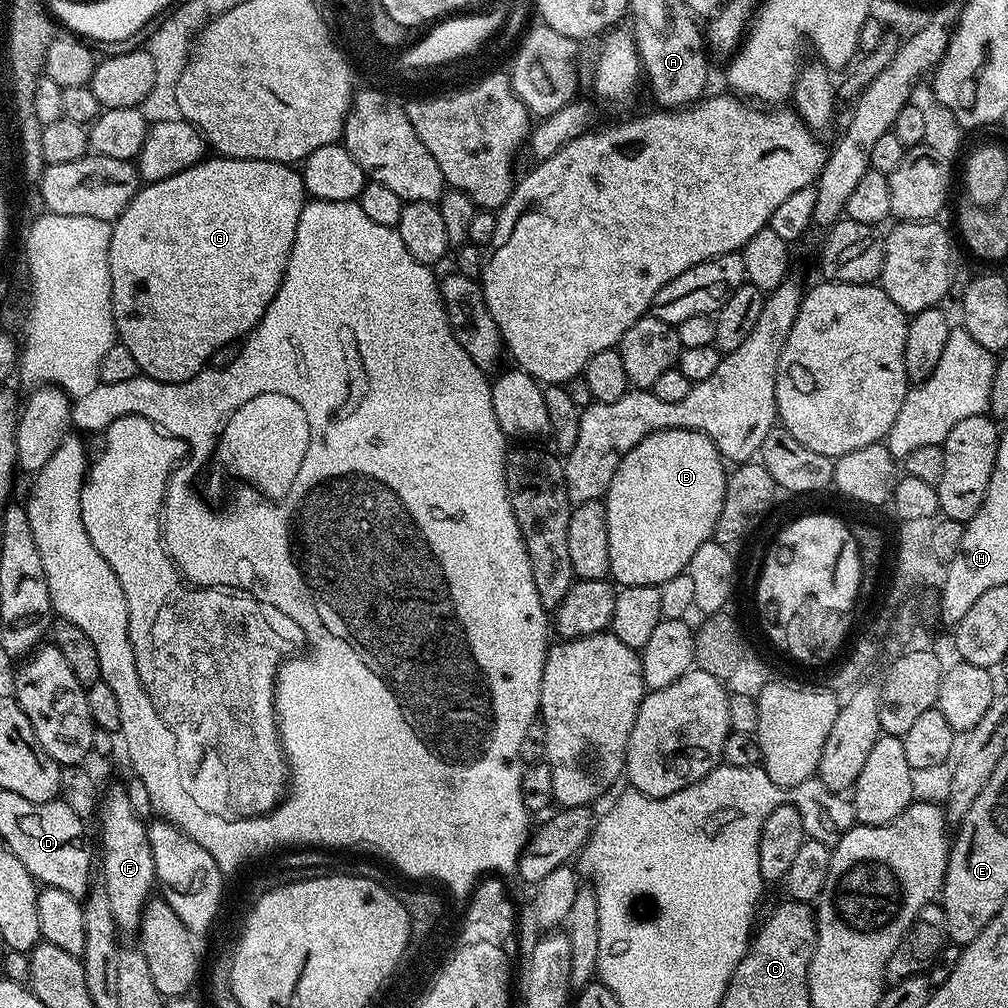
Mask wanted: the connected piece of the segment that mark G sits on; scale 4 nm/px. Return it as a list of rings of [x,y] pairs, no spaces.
[[[217,155],[216,160],[205,158],[199,164],[190,166],[186,170],[182,170],[178,174],[174,174],[170,178],[162,178],[162,182],[154,182],[153,184],[144,184],[140,191],[128,205],[126,210],[112,224],[112,237],[110,238],[110,250],[108,251],[108,265],[110,266],[110,282],[112,283],[112,313],[114,314],[114,322],[116,323],[116,335],[119,343],[126,346],[126,350],[130,350],[130,354],[134,354],[134,362],[138,362],[141,373],[150,378],[154,378],[158,382],[170,382],[177,384],[178,382],[186,382],[190,378],[194,378],[200,372],[203,372],[206,365],[211,361],[214,350],[218,350],[218,346],[226,346],[226,342],[231,340],[239,341],[241,338],[247,337],[248,333],[255,328],[259,320],[264,316],[264,311],[270,306],[270,302],[274,298],[274,294],[278,294],[278,290],[282,286],[282,278],[286,274],[286,266],[290,262],[290,250],[294,246],[294,234],[298,230],[298,218],[302,214],[306,203],[306,193],[304,191],[304,177],[299,171],[296,172],[295,167],[289,166],[287,163],[265,158],[262,160],[235,160],[229,156]]]

